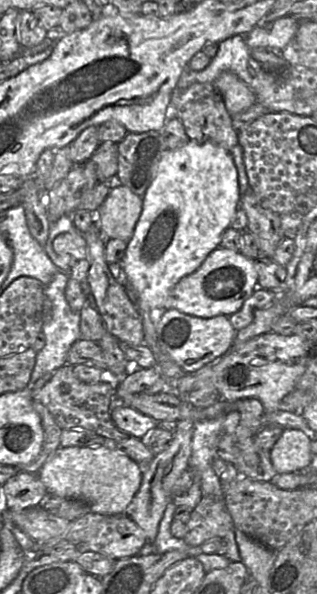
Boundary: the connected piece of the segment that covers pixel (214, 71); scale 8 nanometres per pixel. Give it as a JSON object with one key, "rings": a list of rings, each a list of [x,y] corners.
{"rings":[[[234,35],[230,38],[227,38],[219,43],[218,51],[216,55],[212,58],[211,62],[207,67],[201,71],[194,71],[188,67],[186,67],[177,84],[174,88],[171,99],[169,102],[169,111],[174,111],[174,108],[178,102],[178,97],[180,95],[180,91],[183,91],[193,83],[211,83],[218,78],[218,76],[224,72],[229,71],[236,74],[242,81],[244,81],[252,90],[256,90],[256,82],[253,80],[253,77],[256,77],[252,71],[255,67],[256,71],[262,71],[262,65],[256,61],[250,54],[250,48],[245,42],[244,35]]]}

